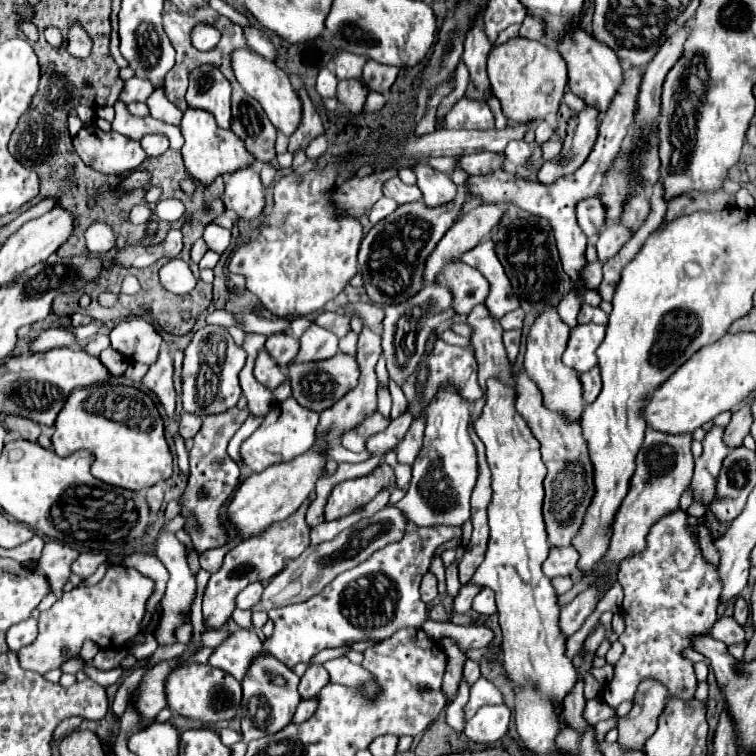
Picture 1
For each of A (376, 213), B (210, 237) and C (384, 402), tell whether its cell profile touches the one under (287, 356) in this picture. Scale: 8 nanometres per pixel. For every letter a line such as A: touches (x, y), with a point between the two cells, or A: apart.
A: apart
B: apart
C: apart

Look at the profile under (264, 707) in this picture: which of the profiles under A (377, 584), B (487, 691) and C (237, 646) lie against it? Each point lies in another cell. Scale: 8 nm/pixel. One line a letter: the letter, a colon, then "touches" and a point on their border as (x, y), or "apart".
A: touches (279, 660)
B: apart
C: touches (252, 661)

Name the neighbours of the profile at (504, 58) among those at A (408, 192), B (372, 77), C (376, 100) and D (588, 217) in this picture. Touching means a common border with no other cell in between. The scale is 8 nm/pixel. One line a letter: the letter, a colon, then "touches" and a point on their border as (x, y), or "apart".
A: apart
B: apart
C: apart
D: apart

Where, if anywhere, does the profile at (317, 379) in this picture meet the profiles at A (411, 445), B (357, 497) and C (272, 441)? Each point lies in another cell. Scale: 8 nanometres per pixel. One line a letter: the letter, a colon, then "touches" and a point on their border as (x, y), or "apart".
A: apart
B: apart
C: touches (304, 406)

